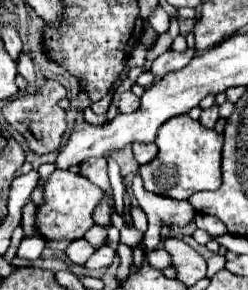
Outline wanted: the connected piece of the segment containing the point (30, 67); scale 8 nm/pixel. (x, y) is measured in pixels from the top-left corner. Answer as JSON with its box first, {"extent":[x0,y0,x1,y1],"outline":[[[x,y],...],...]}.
{"extent":[18,54,36,84],"outline":[[[20,54],[20,62],[18,62],[18,72],[28,80],[28,84],[32,84],[36,80],[36,74],[34,74],[34,64],[28,56]]]}

